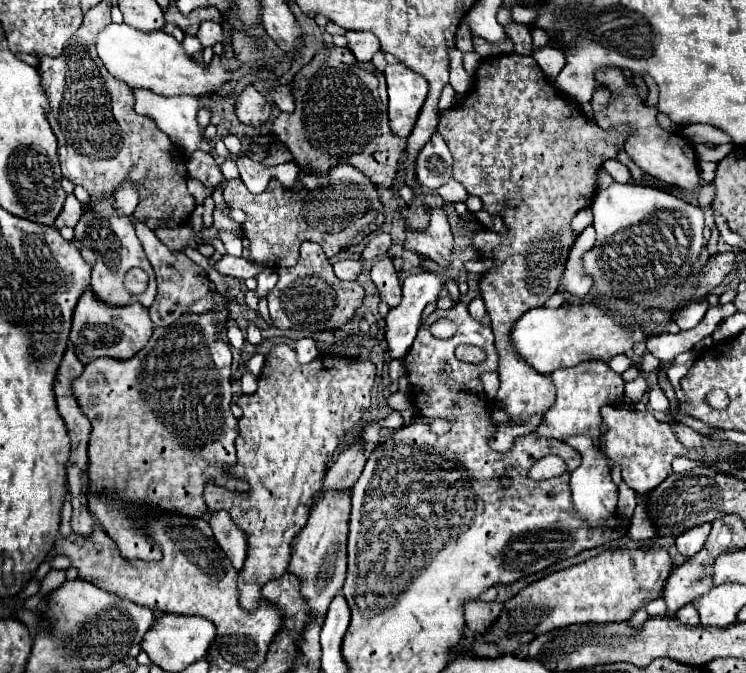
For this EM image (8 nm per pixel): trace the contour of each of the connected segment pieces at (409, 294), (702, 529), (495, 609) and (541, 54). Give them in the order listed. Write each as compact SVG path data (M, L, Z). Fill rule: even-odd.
M448 266L444 274L432 274L432 272L420 272L420 274L412 274L404 280L402 284L402 302L400 306L392 308L388 312L388 318L386 318L386 340L388 340L388 352L392 358L404 358L406 352L410 350L414 338L416 338L416 332L420 328L420 314L422 310L440 298L440 292L446 284L448 278L454 278L452 276L452 268Z
M702 524L702 526L696 526L696 528L680 534L680 536L676 538L676 548L678 548L678 552L680 552L682 556L686 556L686 558L692 558L694 554L698 554L698 552L702 550L708 534L710 534L710 524Z
M466 600L464 602L464 618L468 630L474 634L482 634L500 614L502 602L484 602L484 600Z
M544 46L540 50L534 48L534 60L538 62L538 66L542 68L544 76L550 82L556 78L556 74L560 74L560 68L564 68L564 56L562 56L562 52L556 50L556 48L552 48L552 46L550 48Z

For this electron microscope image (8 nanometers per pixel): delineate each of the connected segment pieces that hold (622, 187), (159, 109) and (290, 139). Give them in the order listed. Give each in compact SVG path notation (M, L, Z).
M614 182L606 190L596 192L592 212L598 244L582 256L582 264L586 274L594 280L596 294L608 300L626 300L646 310L668 310L672 322L676 322L680 330L690 330L698 326L708 310L708 302L706 298L684 298L682 294L686 290L686 284L690 282L690 272L694 270L698 256L704 248L702 210L650 186Z
M138 88L134 108L136 108L138 114L146 114L146 116L154 118L156 126L162 132L166 132L170 136L170 140L184 150L186 156L190 156L196 150L211 152L211 145L200 136L200 126L198 126L198 118L196 118L198 108L200 108L198 96L172 96L172 98L166 98L166 96L158 96L158 94L150 92L150 90L140 90Z
M322 48L312 58L312 62L302 66L302 70L294 76L290 88L296 108L292 114L280 112L280 116L272 122L270 136L280 140L288 148L298 168L302 168L306 174L328 174L328 170L338 164L350 164L362 170L362 174L368 176L376 188L394 186L398 166L406 152L406 140L396 138L388 126L386 106L382 106L380 102L376 68L372 62L358 62L348 48Z

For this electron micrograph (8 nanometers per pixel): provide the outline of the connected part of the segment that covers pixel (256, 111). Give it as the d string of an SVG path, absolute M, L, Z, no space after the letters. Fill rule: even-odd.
M248 84L238 94L234 108L236 108L238 120L244 122L244 124L260 126L262 122L266 122L270 118L270 104L266 102L266 98L252 84Z

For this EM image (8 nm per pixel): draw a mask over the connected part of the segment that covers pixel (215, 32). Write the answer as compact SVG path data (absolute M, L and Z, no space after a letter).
M202 22L200 24L200 30L198 30L198 40L202 42L202 46L214 46L216 42L222 42L222 28L220 24L214 24L214 22Z

